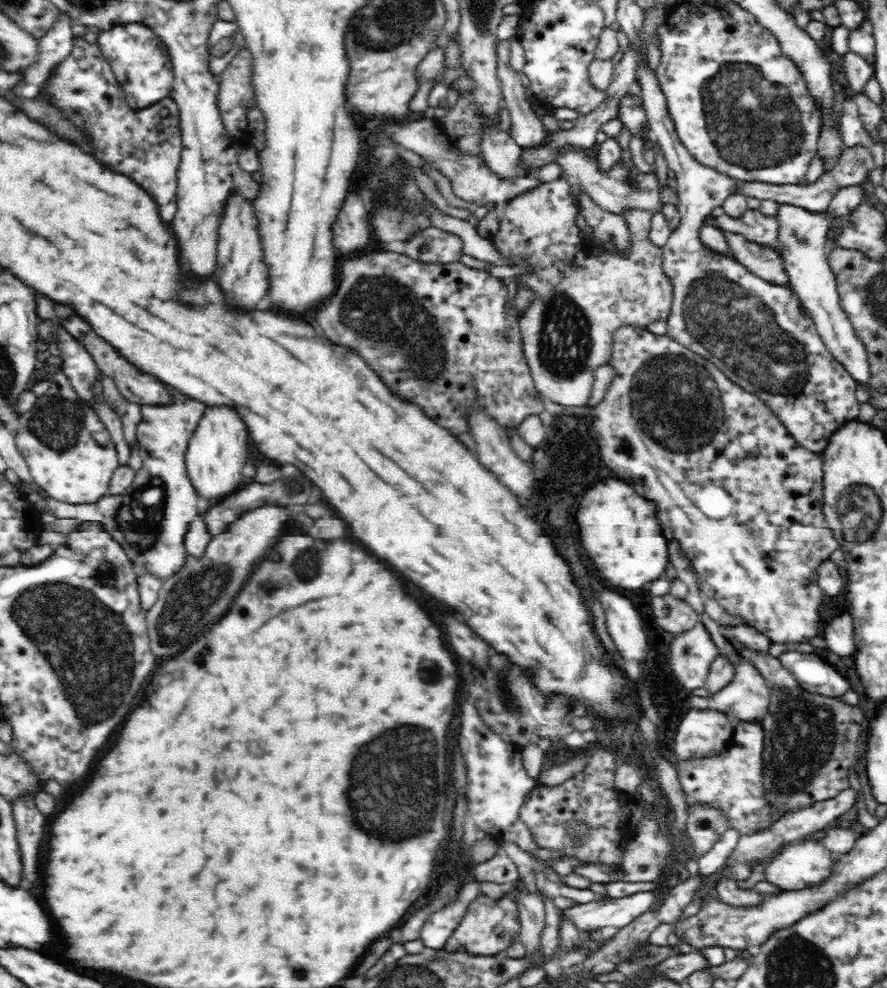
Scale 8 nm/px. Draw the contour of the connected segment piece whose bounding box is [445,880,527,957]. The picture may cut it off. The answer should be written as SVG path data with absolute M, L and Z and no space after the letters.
M519 880L515 883L502 885L503 895L500 898L493 899L488 896L478 895L474 902L468 906L466 916L462 918L458 928L451 934L445 950L448 952L464 952L465 954L482 957L487 955L496 955L506 951L516 941L521 932L520 915L516 899L512 897L516 892L527 890L525 884Z

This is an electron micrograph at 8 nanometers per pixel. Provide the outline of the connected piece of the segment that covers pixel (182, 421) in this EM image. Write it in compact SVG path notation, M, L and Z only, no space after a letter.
M177 396L169 403L141 405L142 419L137 426L136 445L142 453L143 464L140 470L135 471L132 484L124 492L103 496L94 504L71 505L46 495L41 496L48 510L58 519L102 523L102 528L125 550L137 571L147 572L149 576L162 581L170 578L171 575L178 574L182 566L186 566L186 558L189 556L184 546L184 536L188 534L190 523L197 520L197 516L204 508L186 470L186 450L204 411L205 405L202 402L190 400L190 398L180 399Z

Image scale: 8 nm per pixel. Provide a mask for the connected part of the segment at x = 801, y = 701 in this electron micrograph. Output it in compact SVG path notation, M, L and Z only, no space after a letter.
M772 685L769 700L761 722L764 729L763 788L766 788L766 797L770 799L770 804L775 806L776 810L808 809L815 802L834 798L850 787L849 768L856 764L856 740L860 735L860 724L864 720L862 708L850 705L841 698L810 692L800 685Z

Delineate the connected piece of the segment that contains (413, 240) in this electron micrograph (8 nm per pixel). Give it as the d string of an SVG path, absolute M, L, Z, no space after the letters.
M436 227L415 232L405 242L404 252L408 257L420 262L460 262L464 255L462 239L451 232Z

